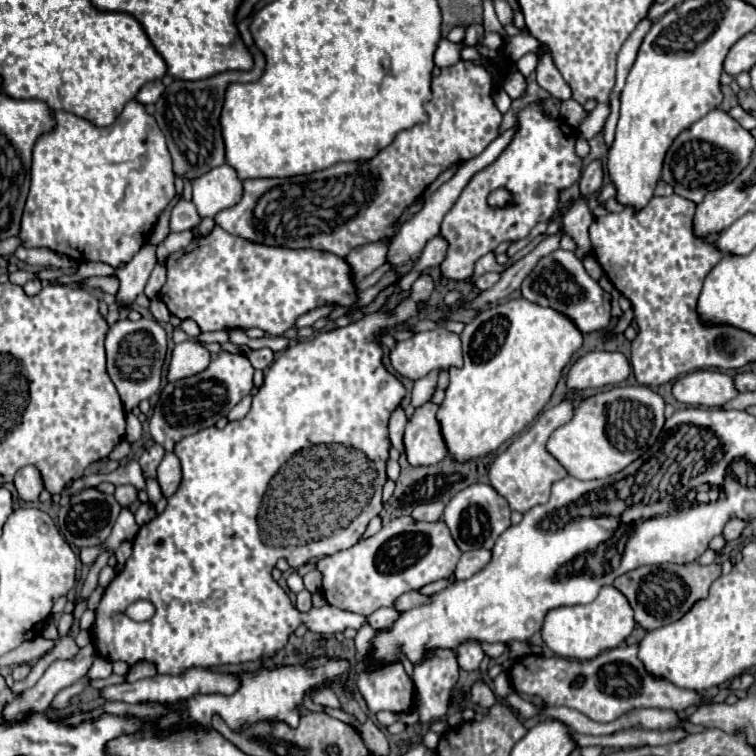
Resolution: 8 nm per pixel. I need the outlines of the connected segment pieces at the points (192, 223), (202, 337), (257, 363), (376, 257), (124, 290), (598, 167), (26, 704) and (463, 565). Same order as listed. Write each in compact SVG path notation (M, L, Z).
M180 197L178 203L170 211L170 231L182 233L186 229L194 229L198 223L200 223L200 215L194 209L194 203Z
M216 331L216 333L200 333L196 337L198 343L226 343L228 341L228 331Z
M258 349L258 351L252 351L250 353L250 363L254 369L266 369L272 361L274 361L275 354L270 349Z
M386 241L370 243L370 245L362 245L358 249L352 249L346 257L346 263L352 267L352 281L358 283L364 277L368 277L372 271L376 271L380 265L384 265L386 251L388 251Z
M146 243L132 257L130 263L126 263L122 269L116 269L114 277L118 277L120 289L116 295L116 305L112 305L112 307L128 305L130 301L134 301L136 295L140 295L144 291L154 265L156 265L156 245Z
M592 161L584 171L582 171L582 179L580 179L580 191L582 195L592 195L594 191L600 189L604 179L604 171L602 171L602 163L600 161Z
M88 643L84 649L78 651L74 659L54 661L32 689L26 689L22 695L18 695L12 703L6 705L4 719L12 723L16 719L22 719L26 713L48 709L58 691L74 685L88 673L94 659L96 659L94 647L92 643Z
M476 549L476 551L466 551L462 553L458 565L456 565L456 579L468 579L474 573L478 573L486 563L490 561L490 551L486 549Z

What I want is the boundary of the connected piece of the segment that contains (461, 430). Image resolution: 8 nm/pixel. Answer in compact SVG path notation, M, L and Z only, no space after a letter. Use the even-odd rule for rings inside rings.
M520 297L478 313L460 339L464 365L450 369L450 385L436 419L450 457L466 463L494 453L538 417L564 365L580 349L582 333L568 317Z

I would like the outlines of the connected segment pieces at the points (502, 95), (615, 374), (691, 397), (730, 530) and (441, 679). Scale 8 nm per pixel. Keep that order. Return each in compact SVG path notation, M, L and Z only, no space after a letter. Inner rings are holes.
M499 88L494 92L494 103L498 110L504 114L510 108L512 100L502 88Z
M592 351L582 355L568 371L566 385L576 391L600 389L604 385L618 385L626 381L630 365L622 353Z
M704 369L678 377L674 381L672 395L686 405L720 407L726 401L734 399L738 391L734 389L734 381L728 373Z
M730 519L728 523L726 523L726 527L724 527L724 537L726 539L738 539L742 533L744 533L744 529L746 529L746 521L742 521L742 519Z
M436 651L436 655L414 667L414 685L420 693L420 721L440 719L448 709L448 699L458 681L458 661L452 651Z

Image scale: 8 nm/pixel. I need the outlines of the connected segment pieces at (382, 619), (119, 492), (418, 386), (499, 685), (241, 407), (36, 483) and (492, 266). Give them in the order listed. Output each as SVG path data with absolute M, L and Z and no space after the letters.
M386 607L386 609L374 611L370 617L366 617L366 623L374 629L386 629L396 621L396 617L398 617L398 611L392 607Z
M120 485L120 487L116 487L114 497L122 507L130 507L130 505L134 505L138 501L138 491L132 485Z
M432 371L432 373L428 373L426 377L414 381L414 389L412 389L412 405L414 405L414 407L424 405L424 403L432 397L432 393L434 393L434 389L436 389L438 373L440 373L440 371Z
M500 673L496 679L494 679L494 693L500 697L500 699L506 699L510 693L512 693L512 685L508 681L508 675L506 673Z
M244 397L232 411L230 411L230 415L228 415L228 421L238 421L238 419L242 419L248 411L250 411L250 397Z
M28 465L28 467L22 467L16 477L14 477L14 485L16 485L16 491L18 491L18 497L26 503L32 503L32 501L38 501L38 495L40 491L44 489L42 487L42 477L38 473L36 467Z
M488 253L488 255L484 255L478 263L476 263L476 269L474 269L474 275L472 275L472 281L476 279L476 277L480 277L480 275L484 275L484 273L488 273L488 271L496 271L496 273L500 273L502 271L502 267L496 263L496 257L492 255L492 253Z

